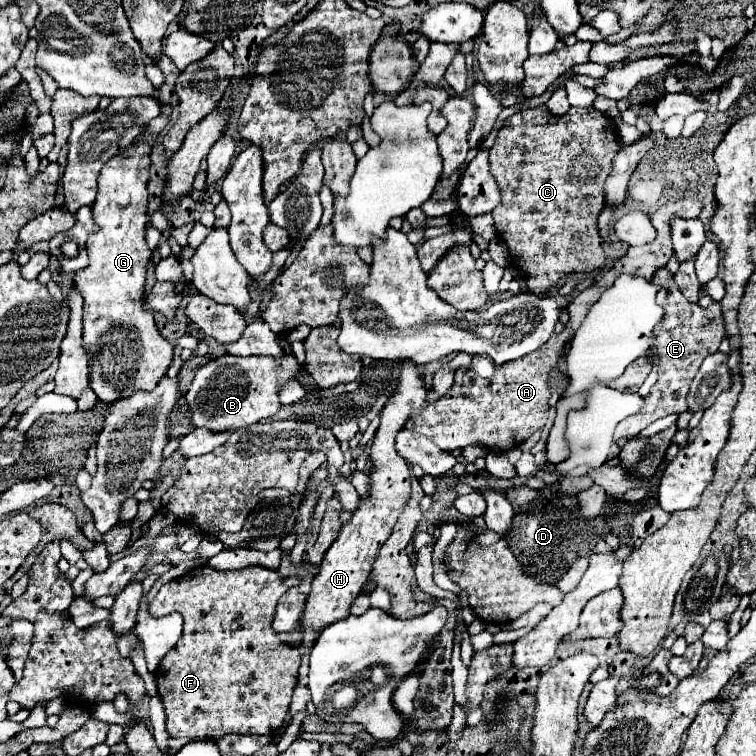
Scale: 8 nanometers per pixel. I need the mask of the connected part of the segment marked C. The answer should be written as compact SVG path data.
M546 104L526 108L510 116L490 148L490 170L500 186L502 202L494 208L494 226L506 242L510 258L526 272L528 290L546 294L554 284L572 272L592 272L602 268L606 252L598 234L596 218L604 206L604 182L612 168L612 158L620 150L616 124L596 108L570 108L564 116L554 116Z

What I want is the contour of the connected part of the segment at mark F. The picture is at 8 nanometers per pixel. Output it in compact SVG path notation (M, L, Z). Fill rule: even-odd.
M200 566L200 568L194 568L190 572L186 572L184 576L164 584L156 598L152 600L150 604L150 614L160 618L160 616L166 616L170 612L178 612L182 618L184 618L184 630L182 630L182 636L178 640L178 644L162 658L158 670L156 670L156 684L158 684L158 694L164 702L164 708L166 708L166 728L168 728L168 734L170 734L170 752L178 752L184 744L192 742L192 740L216 740L220 736L226 736L226 734L274 734L282 722L284 722L284 716L288 712L288 704L290 704L290 696L292 696L292 690L294 686L298 684L296 676L298 676L298 666L300 666L300 654L298 654L298 648L296 646L290 646L290 644L284 644L278 636L278 632L272 628L272 620L274 620L274 612L276 612L276 604L280 600L280 596L292 588L292 586L298 586L298 578L282 578L278 572L274 570L268 570L268 568L262 568L262 566L246 566L246 568L240 568L240 570L214 570L214 568L208 568L208 566Z

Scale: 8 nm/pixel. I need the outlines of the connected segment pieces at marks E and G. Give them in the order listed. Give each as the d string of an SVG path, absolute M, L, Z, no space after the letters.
M664 266L654 272L654 278L660 278L660 292L658 304L664 308L664 320L658 322L654 330L654 346L650 348L650 356L654 358L654 366L658 368L658 380L652 386L650 394L644 396L644 406L638 414L622 420L614 430L614 442L620 438L632 438L640 430L644 430L650 422L666 416L666 414L680 414L688 408L686 396L690 392L690 382L698 372L702 360L714 354L726 334L720 302L712 302L708 308L702 308L698 302L688 302L680 288L674 282L672 272Z
M162 106L162 114L148 124L140 142L104 164L98 176L98 196L92 204L98 232L86 242L90 264L74 276L74 284L84 298L82 342L90 354L90 388L102 402L126 398L134 390L154 390L174 356L174 346L160 336L152 310L144 308L142 302L146 264L152 258L144 238L150 150L158 132L168 124L168 116L170 108Z

